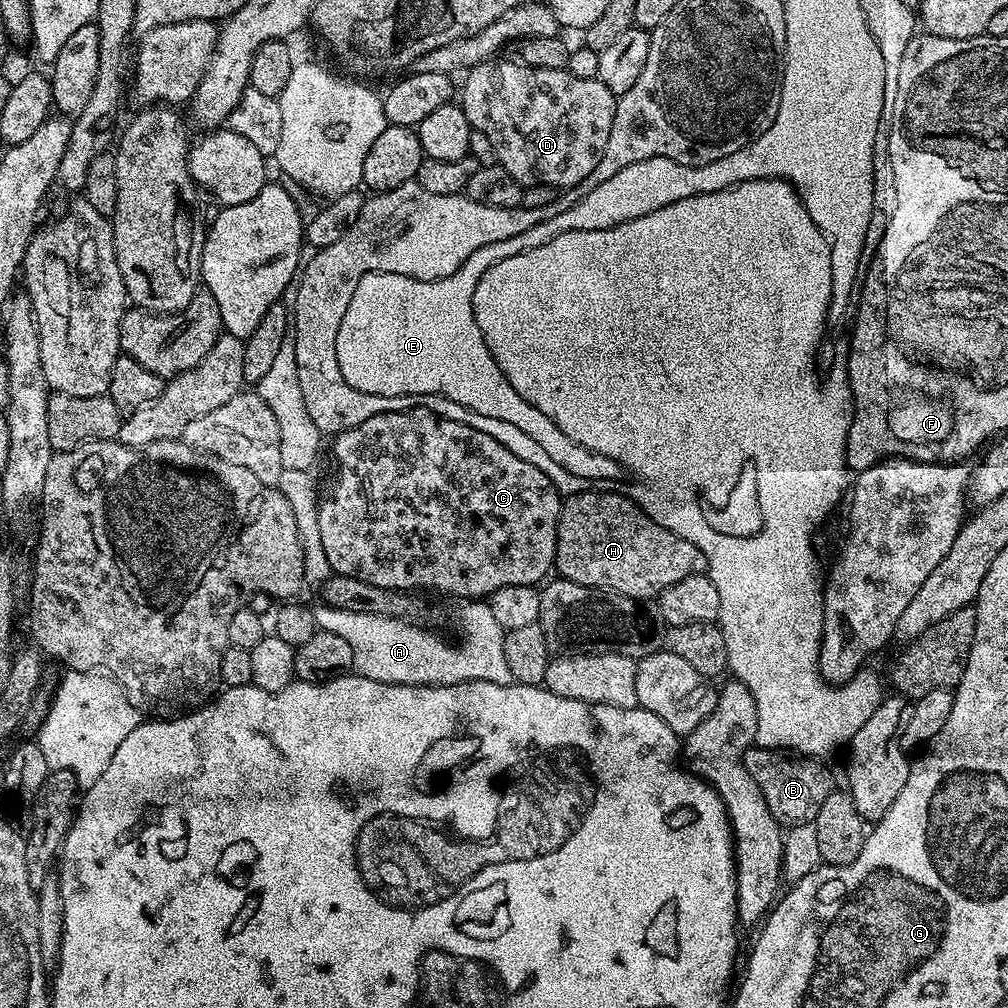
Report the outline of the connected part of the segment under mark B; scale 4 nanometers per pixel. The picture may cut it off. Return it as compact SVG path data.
M753 746L744 756L746 770L750 770L750 778L758 782L758 790L762 798L766 798L766 806L770 806L770 814L789 825L806 824L815 821L822 802L834 791L832 772L816 758L793 758L780 750Z

